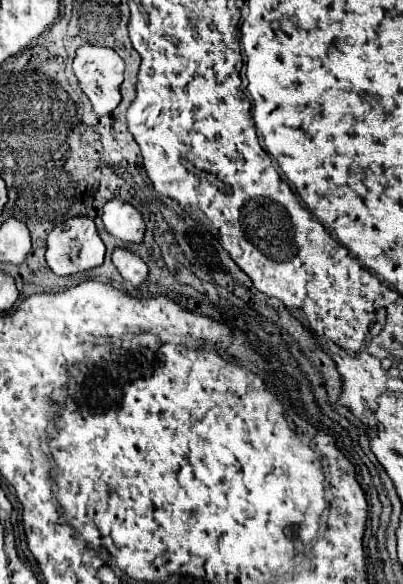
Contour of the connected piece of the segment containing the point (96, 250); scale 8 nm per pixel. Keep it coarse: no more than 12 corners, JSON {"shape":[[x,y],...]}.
{"shape":[[86,216],[48,234],[46,262],[58,276],[104,262],[104,242]]}

